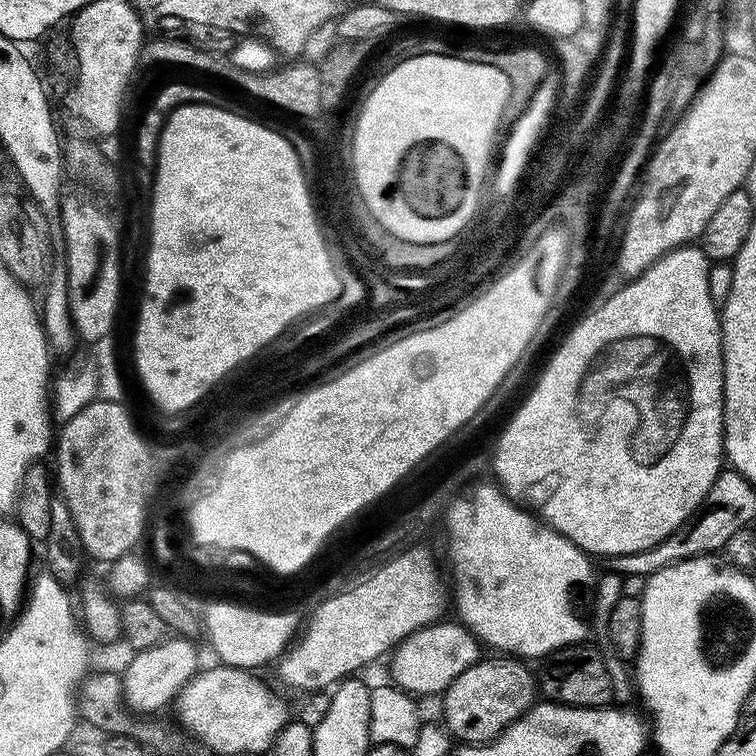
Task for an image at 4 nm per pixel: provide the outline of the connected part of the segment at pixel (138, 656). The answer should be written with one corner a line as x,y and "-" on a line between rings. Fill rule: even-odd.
177,634
171,638
165,638
149,648
139,649
122,675
124,700
137,714
156,714
159,713
159,708
164,708
167,704
169,707
201,667
200,656
191,639

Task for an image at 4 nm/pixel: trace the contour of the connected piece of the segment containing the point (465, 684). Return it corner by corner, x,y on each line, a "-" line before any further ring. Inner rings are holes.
481,658
476,664
470,666
464,673
442,693
443,723
453,737
464,744
487,744
496,739
500,733
505,732
516,720
519,720
538,700
538,680
527,668
527,663
516,658
496,658
500,660
487,660

